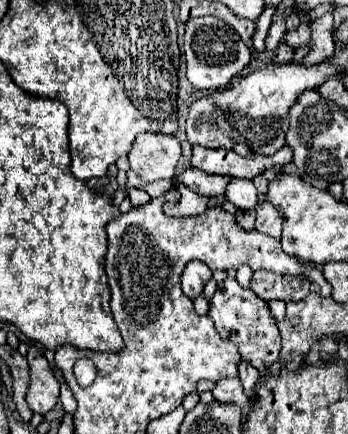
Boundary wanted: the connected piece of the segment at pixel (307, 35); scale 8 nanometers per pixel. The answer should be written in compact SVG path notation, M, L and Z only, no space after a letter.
M309 20L302 21L297 30L285 34L285 44L289 44L291 48L305 46L307 42L311 42L311 22Z

